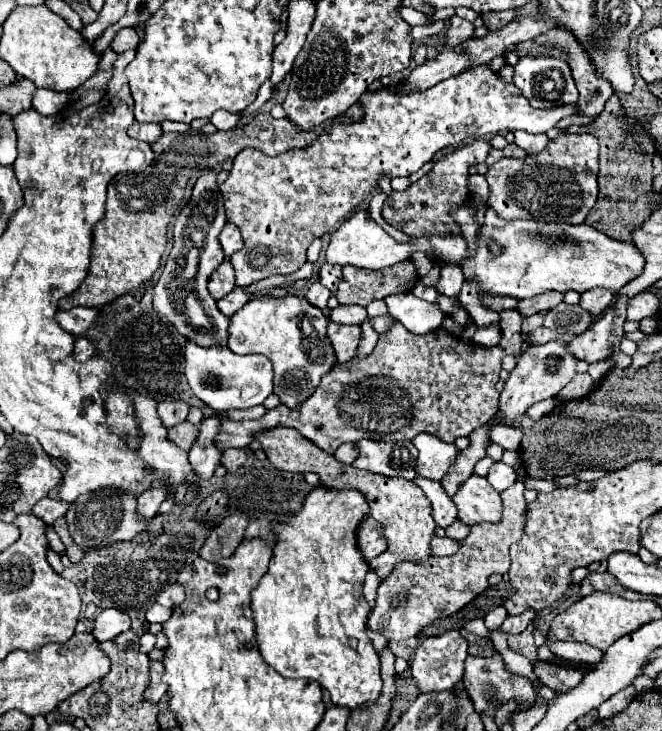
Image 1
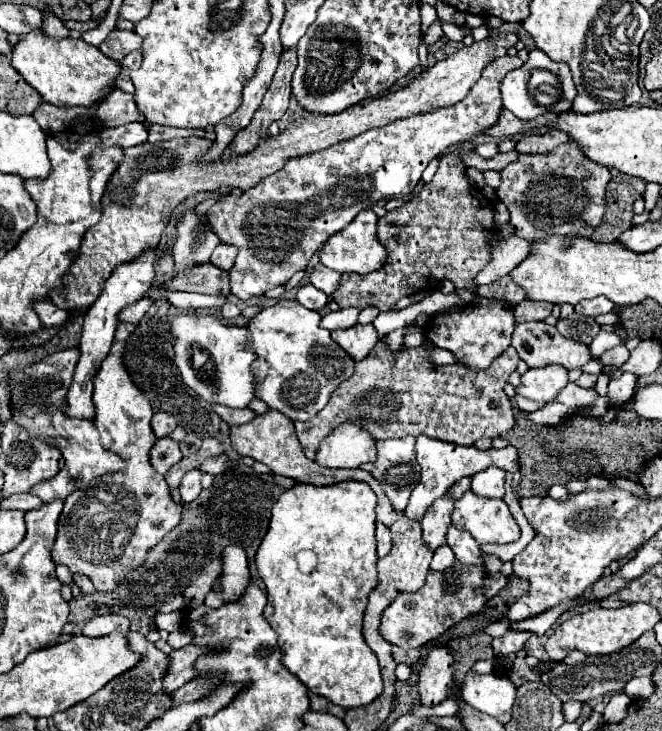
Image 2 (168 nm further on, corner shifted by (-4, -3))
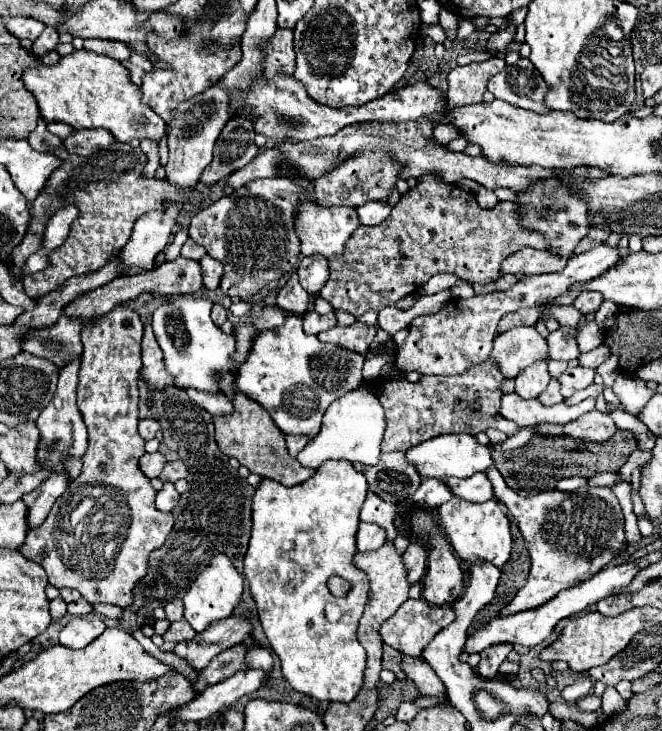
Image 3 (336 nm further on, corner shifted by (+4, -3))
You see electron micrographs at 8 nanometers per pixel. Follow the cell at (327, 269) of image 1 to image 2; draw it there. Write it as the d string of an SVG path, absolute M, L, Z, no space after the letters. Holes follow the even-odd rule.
M318 264L318 266L314 266L314 270L310 274L310 282L316 288L320 288L322 292L326 292L328 296L332 296L336 292L336 288L340 286L340 276L342 276L340 272L334 272L334 270Z

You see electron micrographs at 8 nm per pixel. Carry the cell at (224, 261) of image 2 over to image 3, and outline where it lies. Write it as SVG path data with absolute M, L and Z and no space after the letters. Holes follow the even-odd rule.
M204 256L200 260L200 270L202 270L202 282L206 290L216 290L220 286L222 278L222 264L210 256Z

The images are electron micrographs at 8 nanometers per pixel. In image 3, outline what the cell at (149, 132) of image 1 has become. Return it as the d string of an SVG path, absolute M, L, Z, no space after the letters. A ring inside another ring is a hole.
M96 128L96 130L74 130L62 144L68 154L78 154L78 156L88 156L98 152L100 148L108 148L112 144L112 134Z

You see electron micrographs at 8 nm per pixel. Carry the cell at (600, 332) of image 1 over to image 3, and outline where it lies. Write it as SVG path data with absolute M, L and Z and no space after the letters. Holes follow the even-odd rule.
M520 326L498 334L490 352L490 360L496 364L504 378L516 378L528 364L546 358L548 344L534 326Z

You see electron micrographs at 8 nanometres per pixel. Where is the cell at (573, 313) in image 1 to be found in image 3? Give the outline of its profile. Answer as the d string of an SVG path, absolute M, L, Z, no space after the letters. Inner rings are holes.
M558 328L556 332L550 332L550 336L548 336L548 356L552 360L564 360L564 362L578 358L580 350L576 346L574 334L576 334L576 328L572 328L572 330Z

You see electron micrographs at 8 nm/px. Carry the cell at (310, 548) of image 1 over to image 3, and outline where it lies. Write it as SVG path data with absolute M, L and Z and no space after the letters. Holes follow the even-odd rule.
M340 460L324 462L316 468L312 478L292 488L286 488L270 478L262 478L252 498L252 536L244 556L244 574L250 582L264 634L282 662L284 678L294 690L316 700L350 702L364 682L366 652L356 638L356 628L364 612L368 580L364 578L364 572L352 564L352 558L356 554L356 528L366 492L366 478L348 460ZM334 574L352 584L346 598L334 598L328 592L326 582Z

